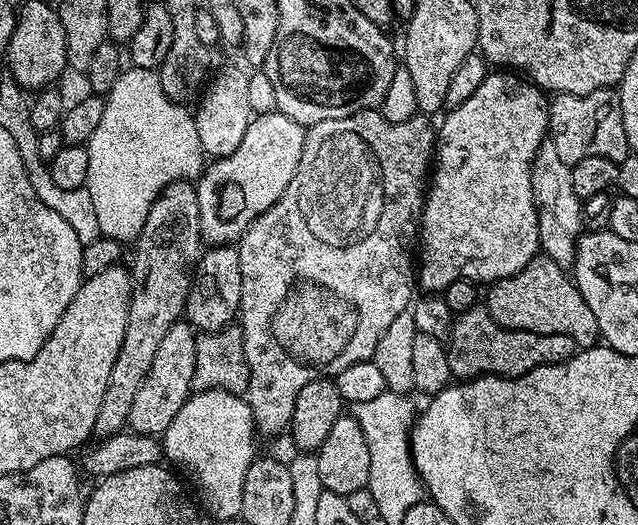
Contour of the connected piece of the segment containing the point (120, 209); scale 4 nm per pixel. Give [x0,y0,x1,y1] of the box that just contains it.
[85,66,204,244]

